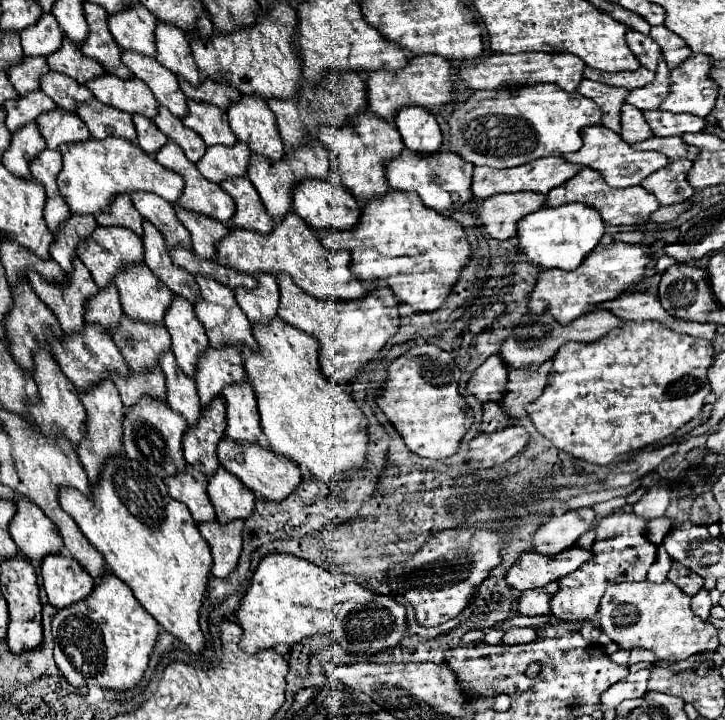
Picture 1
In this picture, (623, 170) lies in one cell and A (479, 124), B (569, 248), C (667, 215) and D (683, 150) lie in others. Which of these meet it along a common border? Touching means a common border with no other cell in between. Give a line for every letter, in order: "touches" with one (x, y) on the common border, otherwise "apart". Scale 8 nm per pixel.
A: touches (581, 139)
B: apart
C: apart
D: touches (652, 150)

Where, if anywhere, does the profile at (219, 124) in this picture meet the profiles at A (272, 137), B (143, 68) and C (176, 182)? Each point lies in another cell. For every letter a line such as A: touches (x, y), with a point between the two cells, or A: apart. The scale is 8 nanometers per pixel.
A: touches (230, 127)
B: touches (188, 110)
C: apart

